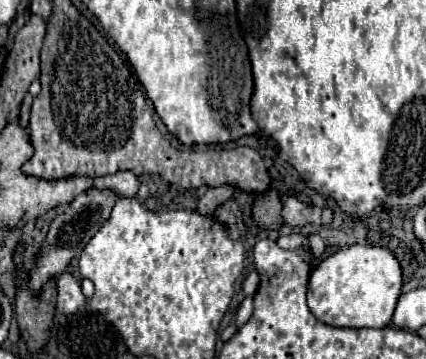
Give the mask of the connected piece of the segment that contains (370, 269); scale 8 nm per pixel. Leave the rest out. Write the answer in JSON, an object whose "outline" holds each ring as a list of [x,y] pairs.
{"outline":[[[350,245],[322,259],[310,273],[308,307],[330,327],[386,327],[402,291],[402,269],[396,257],[374,245]]]}

